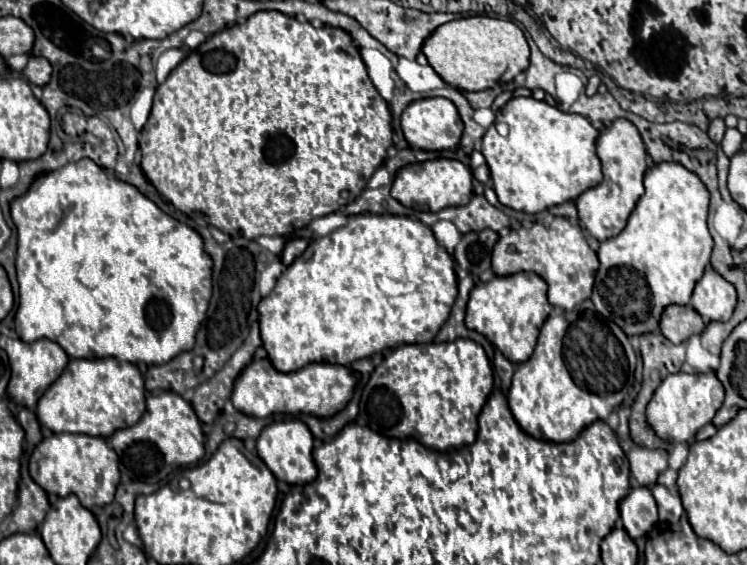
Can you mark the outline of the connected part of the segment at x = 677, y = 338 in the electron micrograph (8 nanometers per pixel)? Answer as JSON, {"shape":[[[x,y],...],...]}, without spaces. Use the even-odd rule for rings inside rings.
{"shape":[[[670,305],[660,319],[660,331],[672,343],[684,343],[694,333],[700,335],[704,331],[704,327],[706,325],[704,325],[702,317],[690,305],[684,305],[684,307]]]}

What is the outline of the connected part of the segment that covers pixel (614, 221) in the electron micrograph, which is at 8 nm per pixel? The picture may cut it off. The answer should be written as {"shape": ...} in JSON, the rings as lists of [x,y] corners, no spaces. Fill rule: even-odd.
{"shape":[[[618,119],[600,133],[596,151],[602,161],[604,179],[598,187],[584,191],[576,199],[576,207],[580,223],[586,227],[586,231],[598,241],[606,241],[626,227],[630,213],[634,211],[640,195],[644,193],[642,179],[646,171],[646,147],[638,129],[630,121]]]}

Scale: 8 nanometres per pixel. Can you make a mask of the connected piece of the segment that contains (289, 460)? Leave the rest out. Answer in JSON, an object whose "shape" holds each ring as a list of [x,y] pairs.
{"shape":[[[298,419],[280,421],[264,427],[264,431],[256,441],[256,453],[278,481],[284,481],[290,485],[306,485],[316,477],[316,469],[312,461],[312,441],[314,437],[302,421]]]}

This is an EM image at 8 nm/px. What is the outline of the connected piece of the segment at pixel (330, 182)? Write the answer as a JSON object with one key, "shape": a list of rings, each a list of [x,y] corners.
{"shape":[[[258,11],[248,17],[238,29],[212,35],[196,51],[192,51],[170,75],[156,87],[152,117],[140,131],[140,153],[142,153],[142,173],[166,197],[176,209],[190,217],[202,215],[206,223],[214,225],[228,235],[244,235],[246,239],[258,239],[260,235],[284,237],[294,229],[306,227],[310,221],[330,215],[340,209],[342,193],[356,197],[372,177],[372,173],[384,165],[388,147],[392,145],[392,125],[390,125],[388,103],[380,97],[372,85],[360,51],[350,43],[350,35],[334,27],[312,27],[310,23],[300,23],[294,17],[286,17],[278,11]]]}

